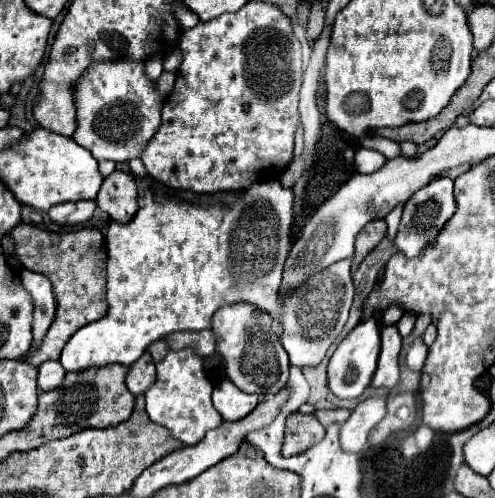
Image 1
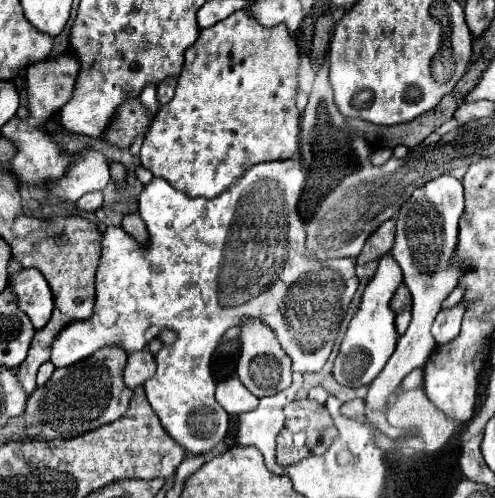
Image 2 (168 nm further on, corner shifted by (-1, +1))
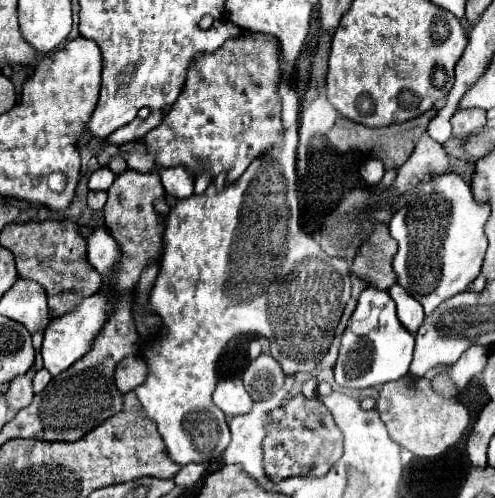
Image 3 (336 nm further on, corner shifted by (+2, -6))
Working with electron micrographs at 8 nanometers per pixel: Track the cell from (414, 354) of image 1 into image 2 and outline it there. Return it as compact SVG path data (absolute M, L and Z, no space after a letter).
M444 173L428 185L422 185L412 193L412 197L402 205L396 219L396 243L392 247L392 257L402 269L404 283L412 293L412 321L408 331L400 337L398 347L382 373L370 383L366 405L372 409L384 409L388 397L397 391L404 375L412 369L424 367L432 351L436 349L430 325L436 313L442 309L442 301L452 293L464 275L464 263L450 263L456 257L458 245L458 221L464 213L464 195L462 181Z

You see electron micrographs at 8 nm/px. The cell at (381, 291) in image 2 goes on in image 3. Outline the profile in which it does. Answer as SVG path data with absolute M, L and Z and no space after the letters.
M367 286L357 302L357 312L349 318L349 324L341 338L341 350L335 364L335 382L349 390L381 386L391 380L399 380L407 374L413 356L413 334L397 320L393 298L387 290Z

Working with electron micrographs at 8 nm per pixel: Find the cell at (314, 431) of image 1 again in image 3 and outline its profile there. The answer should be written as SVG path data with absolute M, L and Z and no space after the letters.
M295 396L285 402L281 408L271 412L273 424L263 442L265 452L265 472L267 476L277 482L297 474L311 474L323 476L343 454L343 434L333 422L331 412L319 402L317 398Z

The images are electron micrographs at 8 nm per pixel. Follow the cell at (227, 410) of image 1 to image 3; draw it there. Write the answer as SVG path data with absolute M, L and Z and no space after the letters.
M241 378L221 380L213 392L213 402L225 412L227 418L247 414L253 408L253 400L243 388Z

